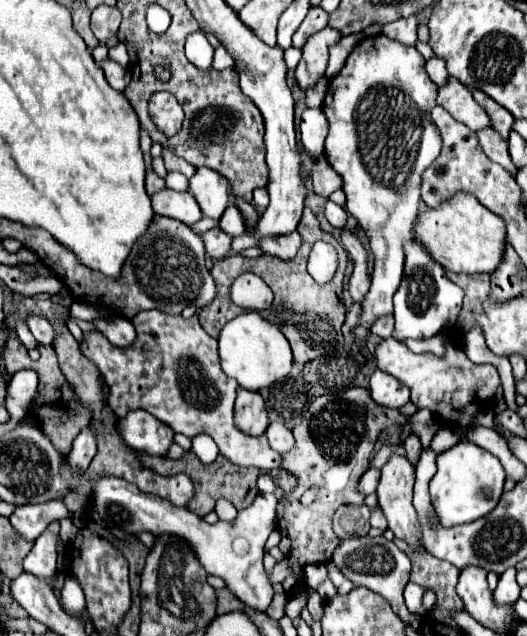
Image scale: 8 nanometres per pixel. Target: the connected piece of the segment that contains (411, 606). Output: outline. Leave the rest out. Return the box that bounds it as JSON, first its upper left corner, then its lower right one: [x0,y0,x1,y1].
[406,583,428,616]

